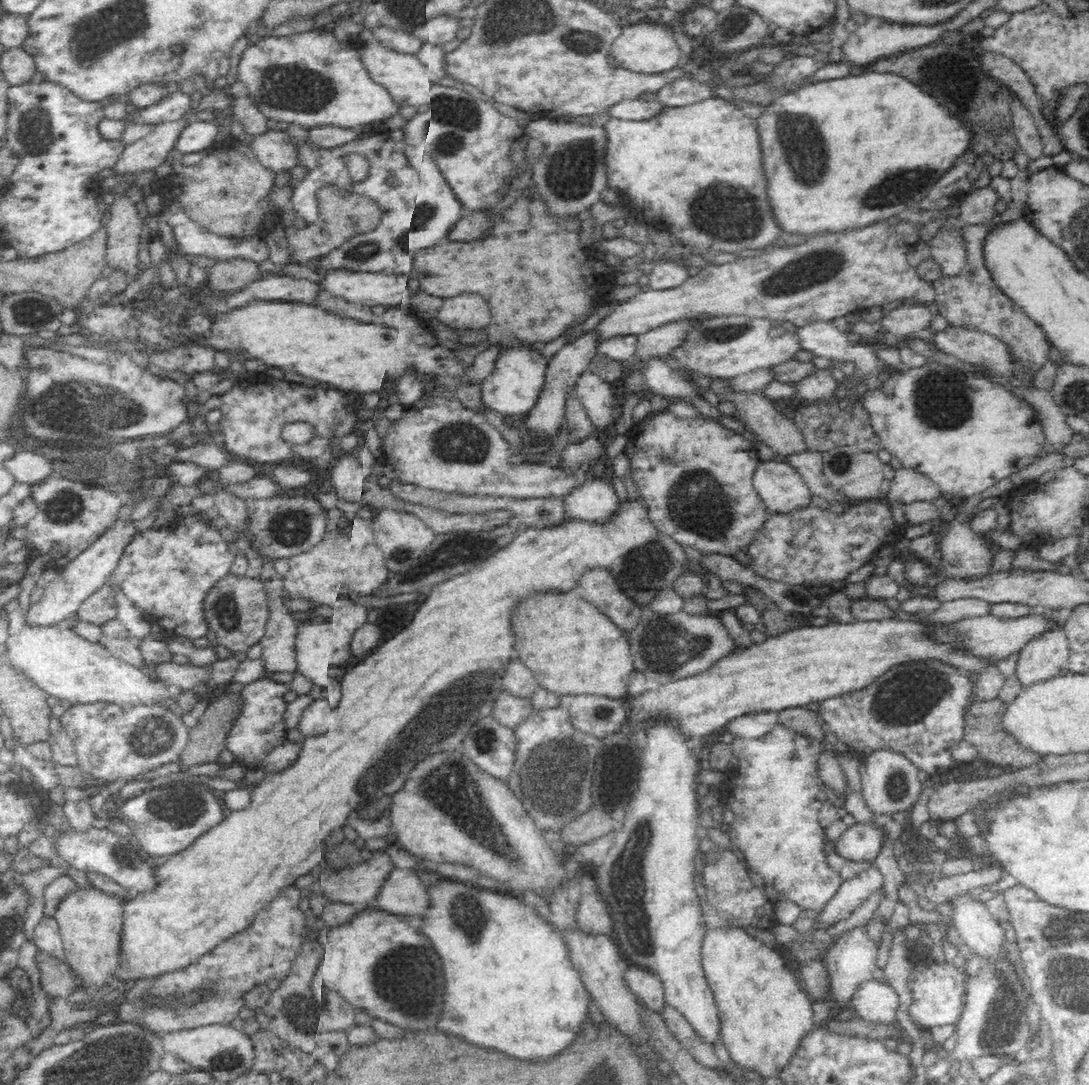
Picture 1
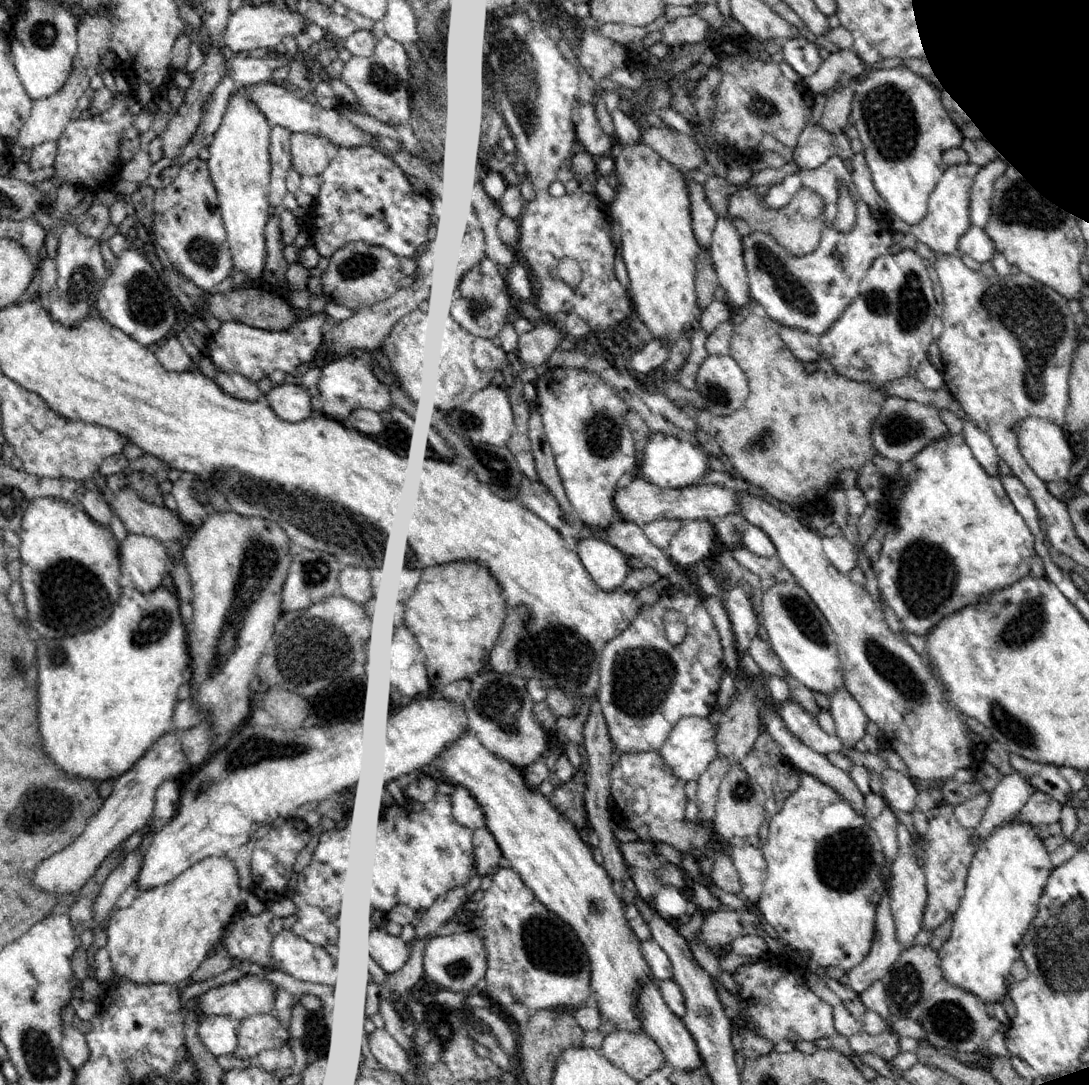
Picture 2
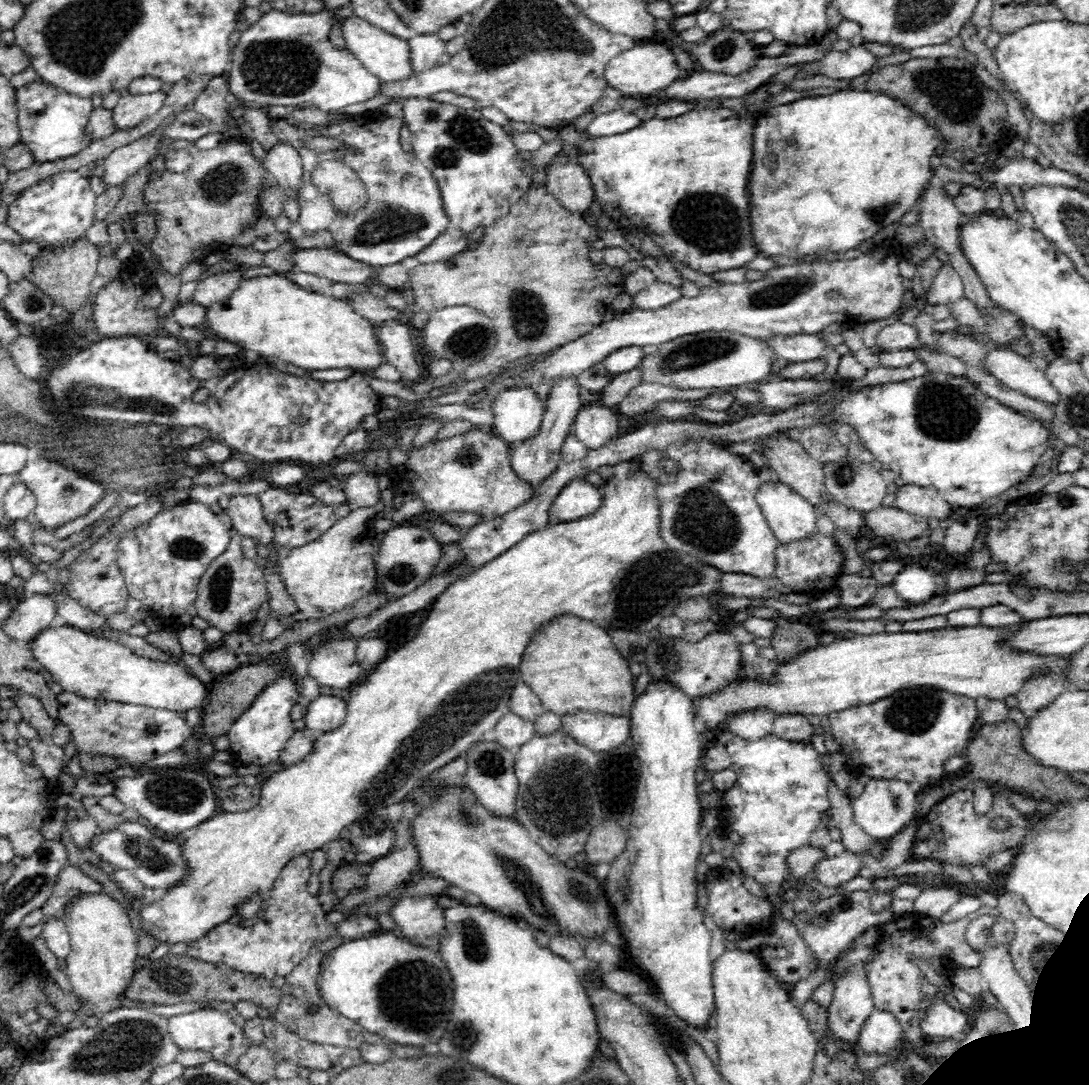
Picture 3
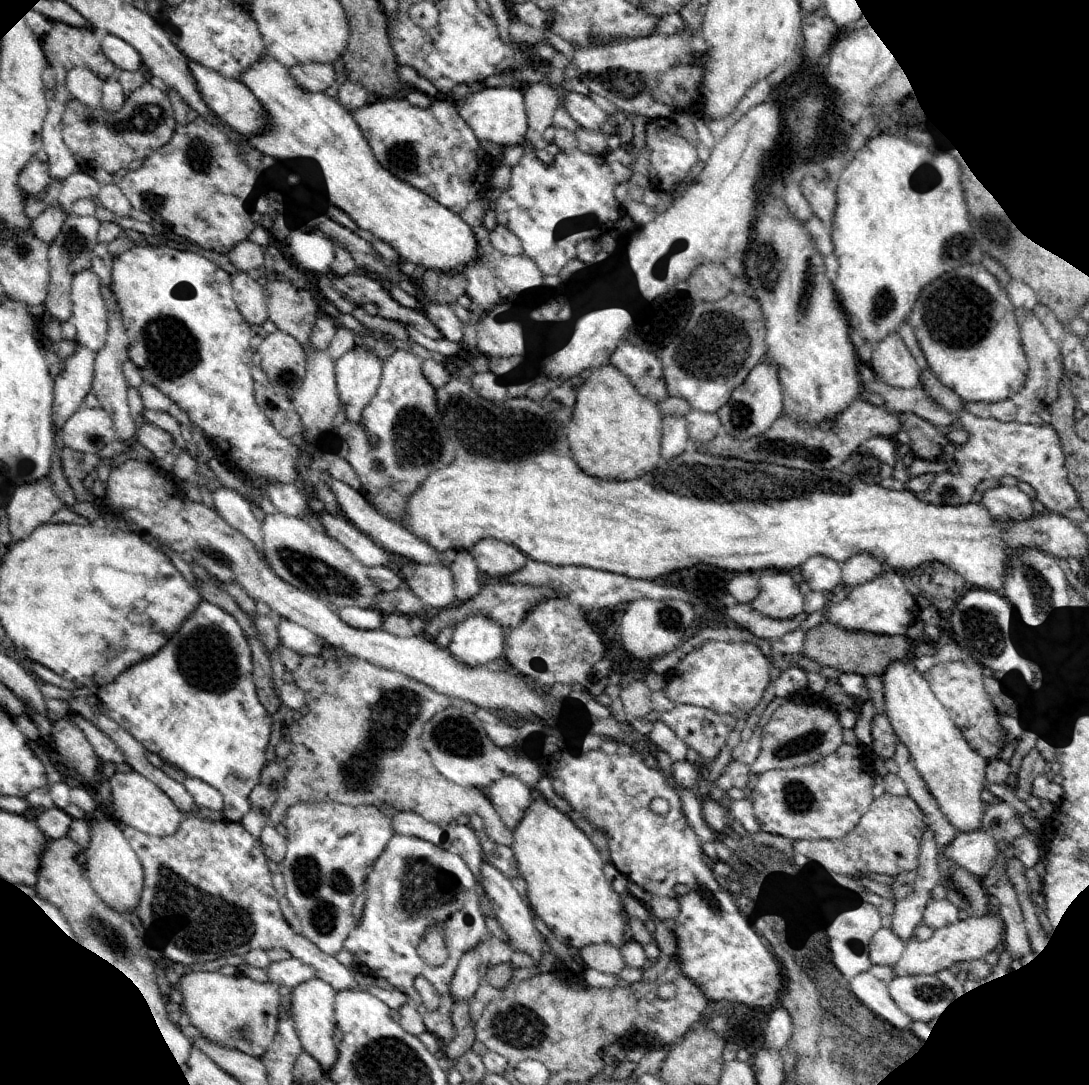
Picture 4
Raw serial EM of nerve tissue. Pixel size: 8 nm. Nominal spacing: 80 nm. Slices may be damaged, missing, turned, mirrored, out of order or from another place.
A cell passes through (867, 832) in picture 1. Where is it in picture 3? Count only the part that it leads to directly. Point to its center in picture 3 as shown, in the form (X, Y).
(833, 872)

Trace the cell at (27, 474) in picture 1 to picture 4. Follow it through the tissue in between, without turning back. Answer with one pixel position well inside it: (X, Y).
(872, 991)

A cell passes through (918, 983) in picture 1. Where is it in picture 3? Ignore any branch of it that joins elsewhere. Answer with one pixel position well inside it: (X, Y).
(940, 1020)

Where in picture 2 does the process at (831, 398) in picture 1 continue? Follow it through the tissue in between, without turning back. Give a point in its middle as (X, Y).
(806, 730)

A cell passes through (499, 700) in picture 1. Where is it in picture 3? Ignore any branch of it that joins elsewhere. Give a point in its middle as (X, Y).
(512, 733)

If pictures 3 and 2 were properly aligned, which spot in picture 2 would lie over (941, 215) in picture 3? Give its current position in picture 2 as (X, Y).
(1026, 781)

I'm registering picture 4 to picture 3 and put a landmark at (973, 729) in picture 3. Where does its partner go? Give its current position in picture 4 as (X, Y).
(376, 107)

